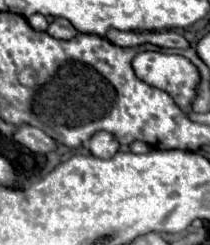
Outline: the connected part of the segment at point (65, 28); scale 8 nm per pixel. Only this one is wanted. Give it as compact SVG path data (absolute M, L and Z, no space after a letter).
M55 18L55 20L49 24L47 32L49 32L53 38L59 38L59 40L71 40L71 38L77 36L77 30L75 30L73 24L71 24L69 20L65 20L65 18Z

